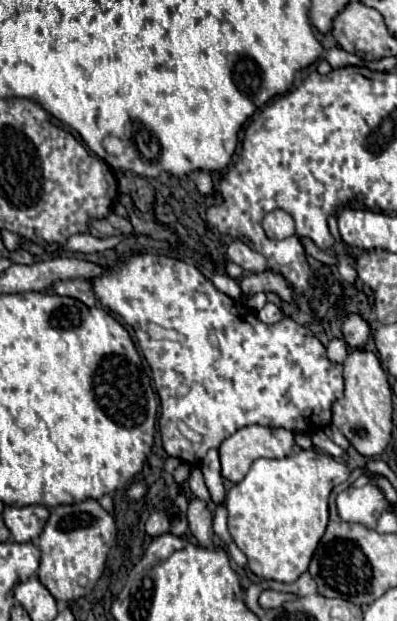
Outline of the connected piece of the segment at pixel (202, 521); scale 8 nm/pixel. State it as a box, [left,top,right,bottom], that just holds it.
[187,497,213,547]

